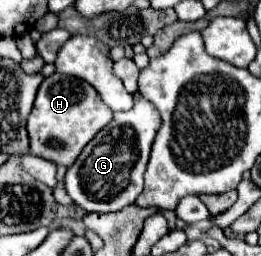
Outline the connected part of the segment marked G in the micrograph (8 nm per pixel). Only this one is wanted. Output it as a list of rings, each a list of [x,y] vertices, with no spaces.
[[[139,90],[133,92],[133,100],[133,108],[127,112],[115,112],[113,122],[109,122],[109,126],[85,146],[79,160],[65,174],[67,194],[85,212],[119,212],[125,206],[135,204],[141,194],[143,172],[147,168],[153,138],[161,128],[161,114]]]

